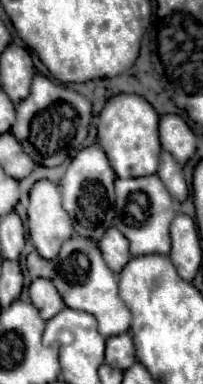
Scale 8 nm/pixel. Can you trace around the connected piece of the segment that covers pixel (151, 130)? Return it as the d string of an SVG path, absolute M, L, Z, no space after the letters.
M116 95L112 97L98 117L98 141L106 151L112 169L120 179L136 175L154 175L158 169L160 139L158 139L158 113L140 95Z

